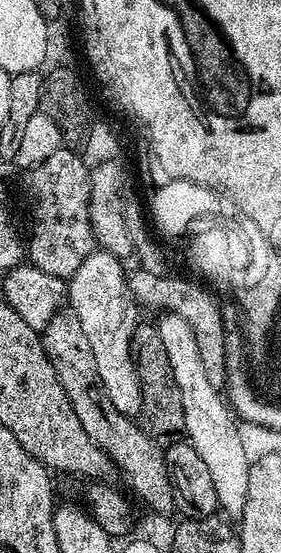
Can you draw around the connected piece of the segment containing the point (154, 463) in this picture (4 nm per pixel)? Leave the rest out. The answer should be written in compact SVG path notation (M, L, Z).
M62 309L55 317L51 317L40 336L47 357L59 377L59 385L63 385L63 393L67 393L71 409L75 409L75 417L79 417L79 425L83 425L87 437L91 437L91 441L95 441L95 445L107 453L120 474L121 471L125 474L130 487L128 490L134 496L137 494L151 510L161 515L174 514L171 477L167 477L167 461L162 444L152 439L144 426L137 424L136 427L133 424L136 422L130 416L119 413L119 409L111 405L111 397L107 397L102 386L99 365L95 365L95 353L91 353L89 332L83 326L82 316L72 309Z

